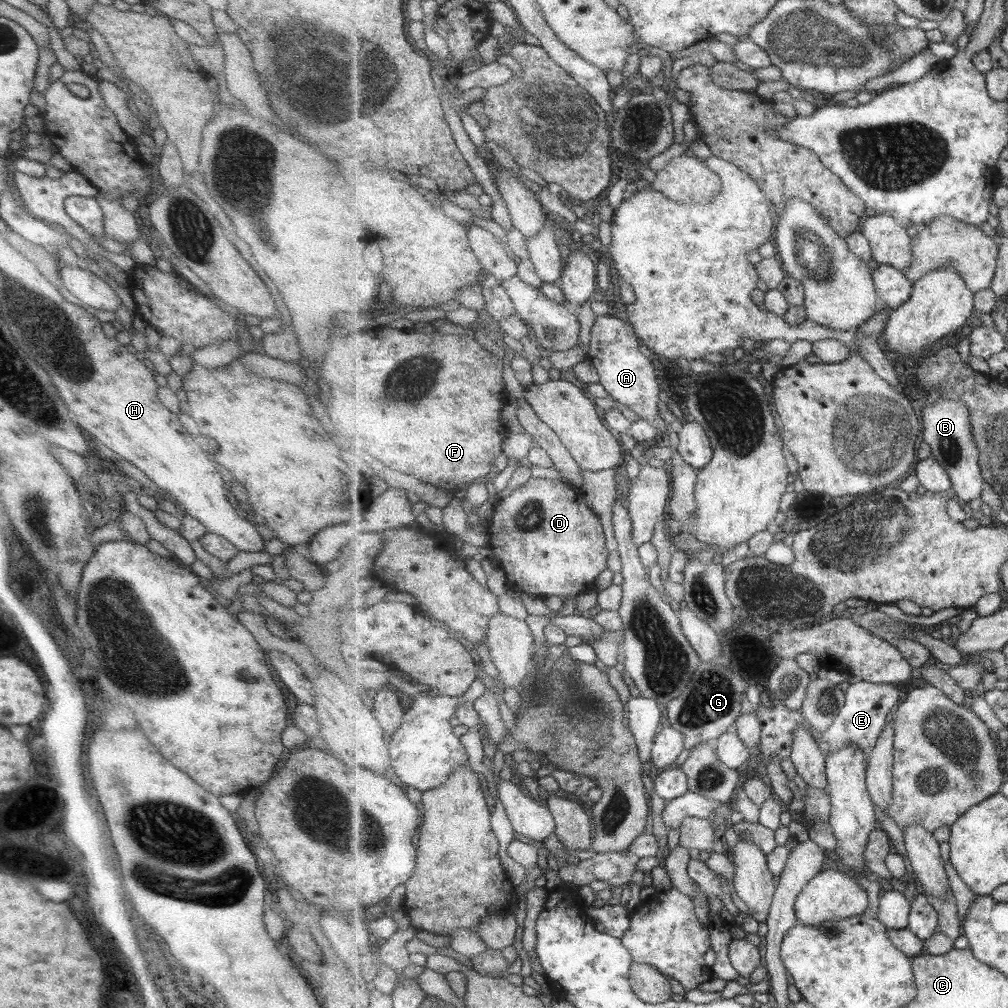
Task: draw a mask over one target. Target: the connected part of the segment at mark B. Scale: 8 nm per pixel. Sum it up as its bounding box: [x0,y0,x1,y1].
[923,398,987,503]

